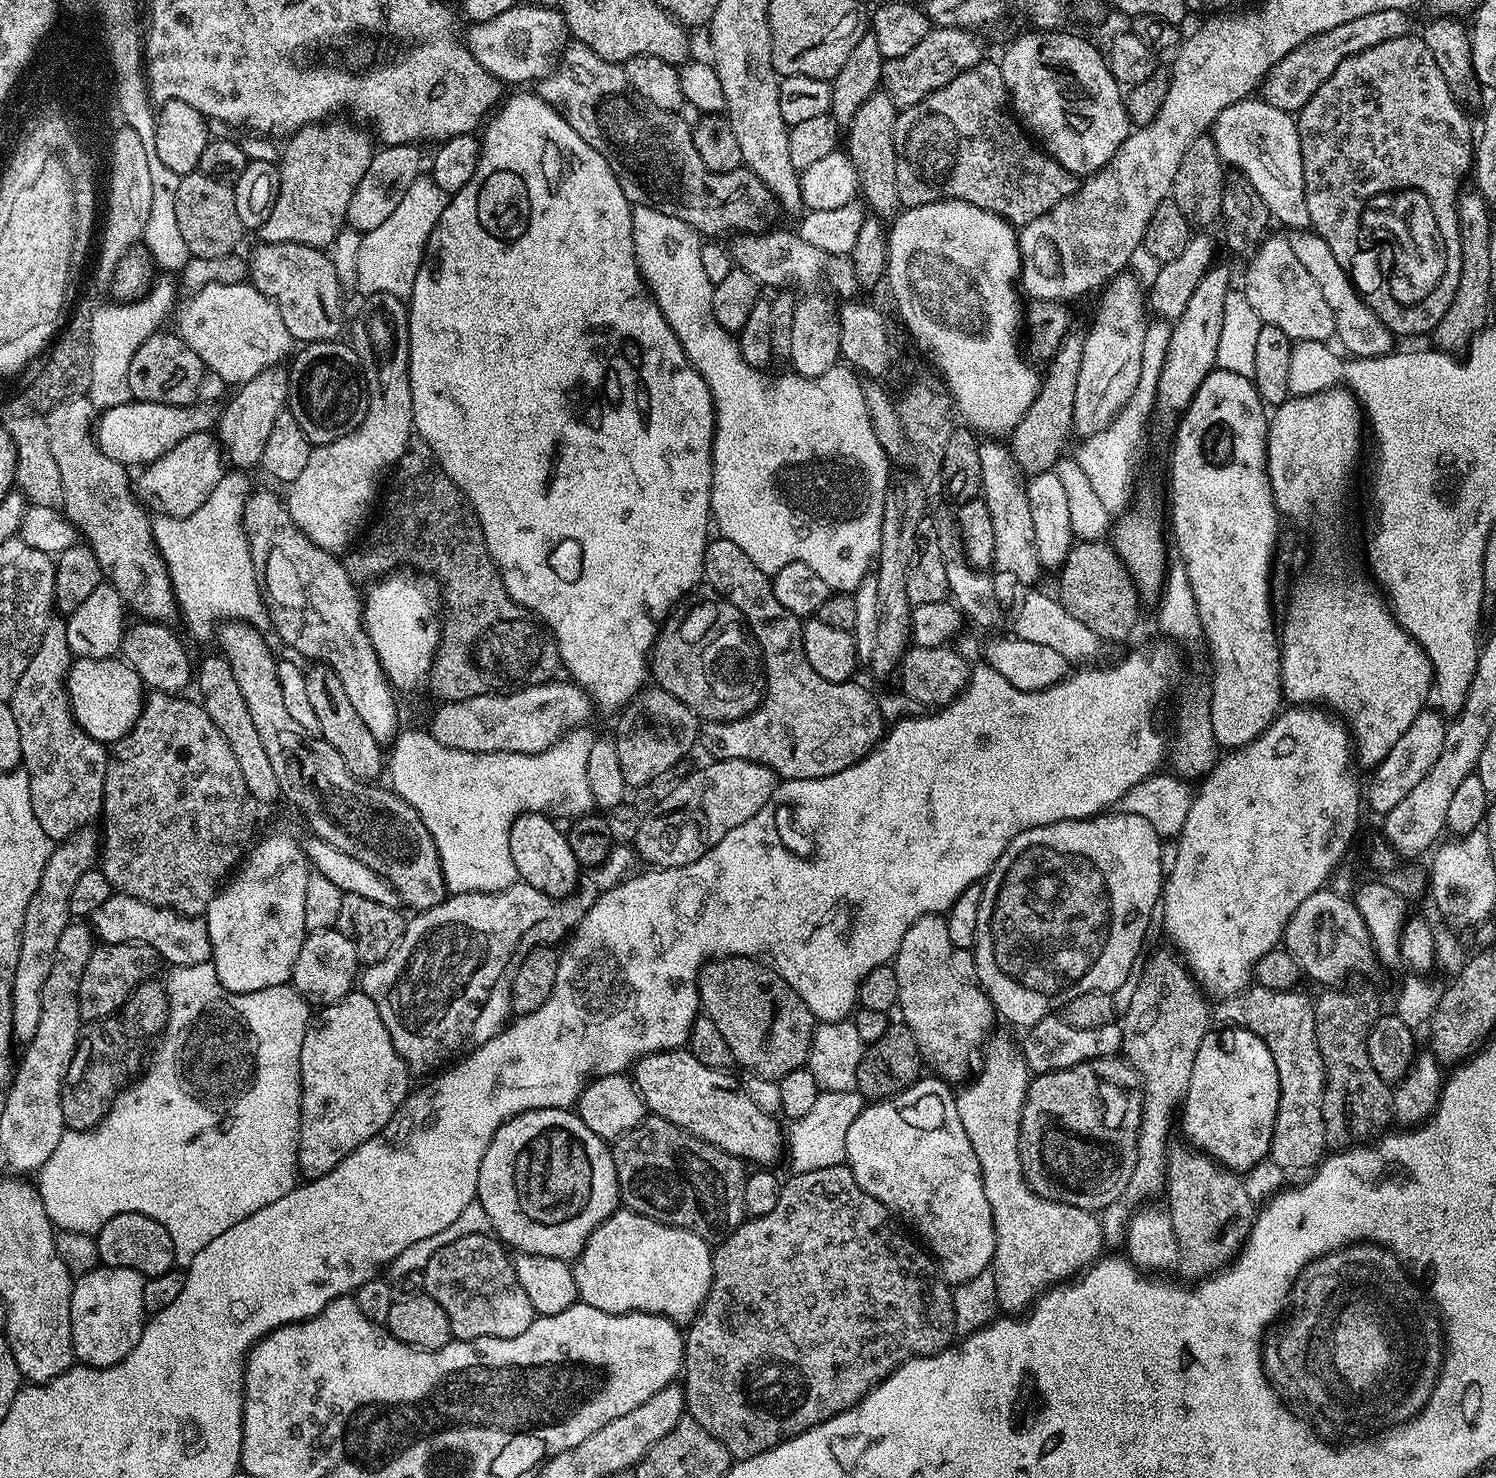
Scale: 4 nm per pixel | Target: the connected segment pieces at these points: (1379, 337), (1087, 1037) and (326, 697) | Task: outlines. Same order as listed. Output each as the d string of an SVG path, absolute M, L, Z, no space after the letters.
M1300 230L1291 237L1290 243L1294 254L1298 254L1298 262L1310 270L1310 278L1318 282L1322 290L1322 298L1326 298L1326 306L1330 306L1336 327L1334 336L1345 348L1345 353L1356 358L1375 358L1387 356L1393 351L1392 340L1394 334L1384 323L1370 310L1367 300L1360 297L1359 292L1352 285L1352 279L1345 272L1343 266L1334 258L1332 248L1320 236L1312 230Z
M1053 1014L1042 1018L1042 1022L1033 1024L1031 1028L1023 1033L1024 1044L1022 1040L1022 1051L1024 1060L1028 1064L1029 1073L1041 1076L1047 1072L1057 1072L1063 1068L1073 1068L1082 1062L1091 1060L1101 1060L1107 1056L1116 1056L1122 1046L1122 1030L1120 1024L1109 1022L1102 1026L1089 1026L1087 1030L1082 1030L1082 1026L1070 1026L1059 1015Z
M313 663L306 672L306 691L310 703L314 706L314 715L318 718L319 735L327 744L334 746L338 754L342 754L346 770L350 770L350 774L354 774L356 779L365 782L375 781L377 779L375 776L379 772L381 775L386 768L385 749L374 738L374 734L366 730L362 718L358 718L350 698L346 698L342 682L338 682L338 674L334 674L334 670L330 670L322 663Z

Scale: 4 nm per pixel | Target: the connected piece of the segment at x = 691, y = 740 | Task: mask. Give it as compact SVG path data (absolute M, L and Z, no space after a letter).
M655 686L645 687L636 693L636 696L629 704L625 704L619 713L620 721L616 724L614 739L618 746L618 762L622 766L622 778L626 778L629 789L635 790L643 784L648 784L651 780L656 780L659 776L670 771L684 755L698 744L698 717L674 694L666 694L666 690Z

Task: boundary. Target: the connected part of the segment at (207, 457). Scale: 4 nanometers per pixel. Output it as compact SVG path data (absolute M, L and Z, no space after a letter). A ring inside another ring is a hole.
M211 431L190 434L190 438L182 438L182 442L178 442L178 446L174 446L174 450L162 454L162 458L158 458L141 471L144 473L140 476L140 484L138 480L139 495L144 500L148 499L154 507L160 508L156 510L161 513L170 516L189 516L194 514L194 510L198 510L198 506L202 506L202 502L206 502L206 498L210 498L214 486L218 486L218 482L225 474L225 464L226 456L222 451L222 445Z

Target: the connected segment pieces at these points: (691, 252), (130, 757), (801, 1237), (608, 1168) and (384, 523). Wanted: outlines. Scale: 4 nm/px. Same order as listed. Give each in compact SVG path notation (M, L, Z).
M639 206L632 209L632 233L634 234L634 254L644 279L644 285L648 287L657 306L662 310L670 330L674 330L682 350L688 355L688 361L695 366L698 374L702 374L702 378L710 390L710 398L716 415L716 429L712 435L712 510L710 513L715 531L717 528L720 531L717 533L723 539L734 542L734 546L739 546L745 552L746 558L750 558L750 562L754 562L754 566L758 566L758 570L765 572L769 578L775 576L778 570L782 570L782 566L786 566L790 562L802 562L806 566L810 566L810 570L814 570L814 574L818 574L818 578L822 578L822 582L826 582L826 586L833 593L855 593L856 587L864 581L865 576L869 575L876 557L880 555L882 510L890 487L890 479L888 480L890 456L885 445L880 444L878 438L874 436L874 427L867 414L867 400L864 398L865 387L860 386L858 380L860 378L857 373L849 365L838 362L830 370L826 370L824 376L805 378L787 374L788 376L778 377L768 388L767 382L760 377L761 373L749 366L746 358L742 358L739 339L722 326L718 326L718 322L714 318L712 313L712 289L714 286L710 282L710 278L706 278L706 270L702 270L702 250L700 249L702 237L700 233L678 218L670 218L670 214L662 214L653 208Z
M152 692L145 699L144 709L140 712L138 722L131 732L111 745L104 783L104 807L102 809L104 836L102 832L102 855L99 857L98 867L106 874L110 886L116 892L126 894L130 898L138 898L142 902L150 902L159 908L169 908L179 912L182 916L203 917L218 889L225 883L226 877L243 861L253 843L252 835L256 832L258 805L254 794L250 794L249 788L246 787L246 781L242 778L242 769L234 759L234 750L230 750L230 742L222 738L222 730L218 730L218 726L210 722L210 714L206 714L206 710L195 699L194 701L180 699L184 698L167 692Z
M847 1163L797 1172L790 1176L789 1180L785 1179L781 1183L778 1202L770 1214L745 1219L743 1224L715 1245L712 1253L712 1289L686 1328L682 1387L687 1415L692 1416L694 1422L702 1426L702 1430L718 1438L718 1442L722 1442L722 1446L726 1446L728 1453L736 1460L754 1458L769 1452L771 1448L786 1444L814 1426L834 1418L839 1412L854 1407L863 1396L907 1360L915 1360L917 1356L937 1356L953 1343L952 1336L957 1335L952 1288L940 1275L935 1259L901 1227L897 1217L886 1206L882 1206L878 1198L870 1198L870 1194L858 1186Z
M567 1108L530 1110L500 1126L478 1166L476 1200L486 1210L492 1232L509 1249L569 1262L580 1255L593 1230L622 1204L609 1141L594 1134L579 1114Z
M419 438L409 440L407 452L403 452L403 454L400 455L399 460L397 460L394 465L394 471L391 473L391 476L392 485L389 486L388 497L384 500L384 509L380 512L380 521L378 521L376 525L373 523L371 527L367 529L366 535L363 537L363 540L365 539L364 545L362 545L357 552L349 551L347 555L343 557L344 569L350 574L352 580L357 582L368 580L367 582L372 582L377 578L383 578L395 573L397 570L403 569L400 568L403 564L409 564L409 566L412 567L409 569L415 570L420 574L427 574L442 589L442 600L444 596L445 602L448 603L449 616L448 620L446 616L442 624L440 644L436 648L436 659L432 662L432 670L426 681L427 687L429 689L432 687L433 694L441 696L439 698L441 701L451 702L454 700L474 698L475 696L484 696L484 688L494 688L498 694L503 694L508 691L506 687L504 687L504 684L508 684L512 690L519 690L529 688L531 684L551 681L553 677L555 677L552 675L555 674L556 668L558 672L558 669L561 667L560 651L556 645L556 637L553 636L547 627L545 627L537 617L533 616L527 608L522 607L518 602L514 602L514 598L510 598L510 594L506 590L506 586L500 577L500 571L496 568L495 562L492 561L492 555L488 553L488 547L484 541L484 535L482 534L482 526L478 522L476 512L472 509L468 499L460 493L455 482L442 470L442 466L437 462L436 455L432 453L427 442Z

